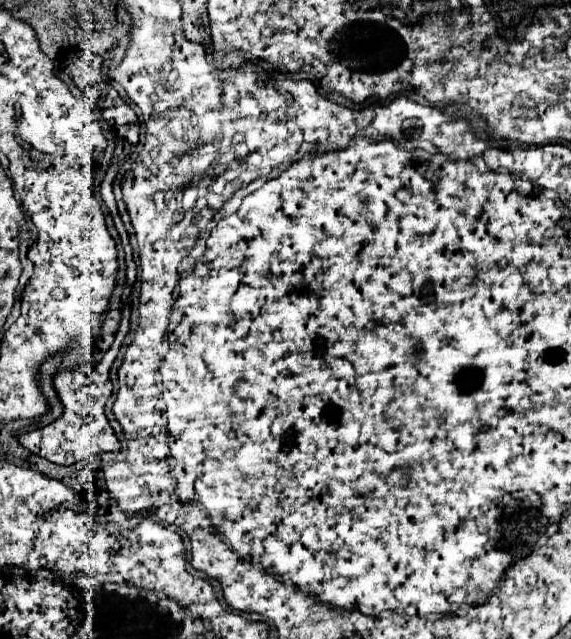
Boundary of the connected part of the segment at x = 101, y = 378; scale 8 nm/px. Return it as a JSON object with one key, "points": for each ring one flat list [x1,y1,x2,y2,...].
{"points":[[87,365,83,369,75,371,61,371,55,377,55,391,65,407,63,415,37,431,25,433,19,437,19,443,29,449,31,453,45,457,51,463,57,465,73,465,79,463,91,455,101,455,101,453,119,453,121,443,115,437,107,417,105,417,105,403,113,391,111,381,109,381,109,369,101,367,101,371,95,369,95,365]]}

